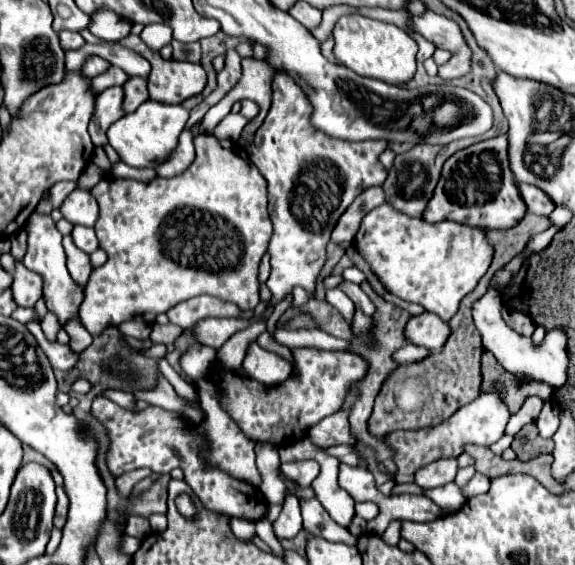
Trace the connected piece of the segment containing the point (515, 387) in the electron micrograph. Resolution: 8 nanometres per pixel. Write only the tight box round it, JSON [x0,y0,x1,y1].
[482,352,552,412]

